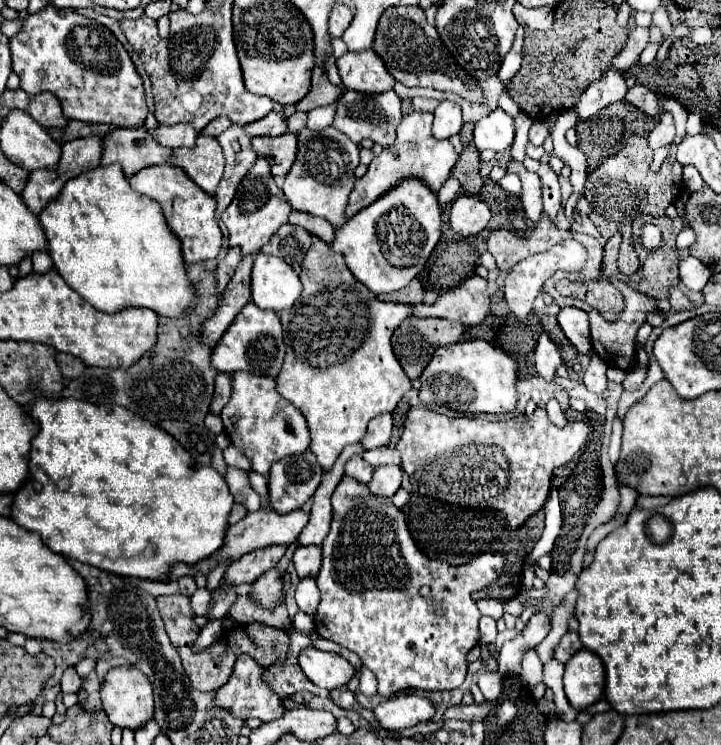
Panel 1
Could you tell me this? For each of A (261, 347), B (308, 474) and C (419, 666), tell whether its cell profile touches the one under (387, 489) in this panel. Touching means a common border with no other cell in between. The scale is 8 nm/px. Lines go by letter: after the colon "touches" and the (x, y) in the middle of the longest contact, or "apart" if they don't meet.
A: apart
B: apart
C: touches (376, 494)

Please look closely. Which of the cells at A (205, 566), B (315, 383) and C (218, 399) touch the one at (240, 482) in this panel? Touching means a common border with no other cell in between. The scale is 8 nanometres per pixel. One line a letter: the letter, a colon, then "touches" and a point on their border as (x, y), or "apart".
A: touches (256, 510)
B: apart
C: apart

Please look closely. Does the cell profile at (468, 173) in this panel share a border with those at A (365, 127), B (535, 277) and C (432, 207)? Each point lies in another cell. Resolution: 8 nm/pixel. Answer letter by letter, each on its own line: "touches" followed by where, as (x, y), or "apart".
A: apart
B: apart
C: apart

